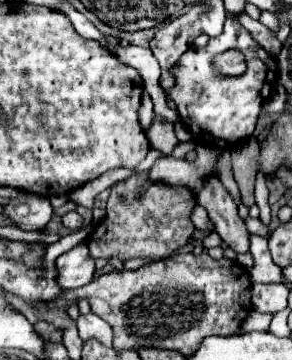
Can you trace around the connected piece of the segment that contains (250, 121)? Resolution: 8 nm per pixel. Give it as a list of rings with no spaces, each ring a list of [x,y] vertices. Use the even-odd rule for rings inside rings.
[[[228,17],[218,37],[212,37],[206,47],[188,49],[170,69],[176,83],[166,91],[166,97],[178,105],[178,115],[198,145],[230,149],[254,133],[260,109],[276,87],[276,69],[276,59],[262,49],[244,27],[238,27],[234,17]],[[228,49],[238,49],[244,53],[248,65],[246,73],[238,77],[224,77],[214,71],[214,57]]]

